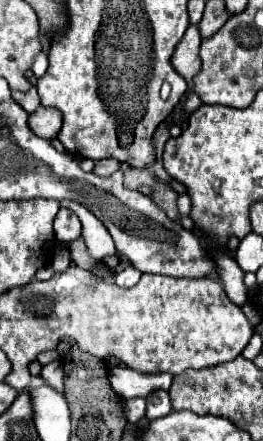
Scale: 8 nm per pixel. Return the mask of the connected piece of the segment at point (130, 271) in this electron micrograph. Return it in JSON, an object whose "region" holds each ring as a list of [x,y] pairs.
{"region":[[[128,266],[128,268],[124,268],[122,272],[118,272],[118,274],[114,276],[114,280],[116,280],[118,286],[122,286],[122,288],[130,288],[130,286],[136,286],[136,284],[138,284],[140,276],[142,276],[140,270]]]}

